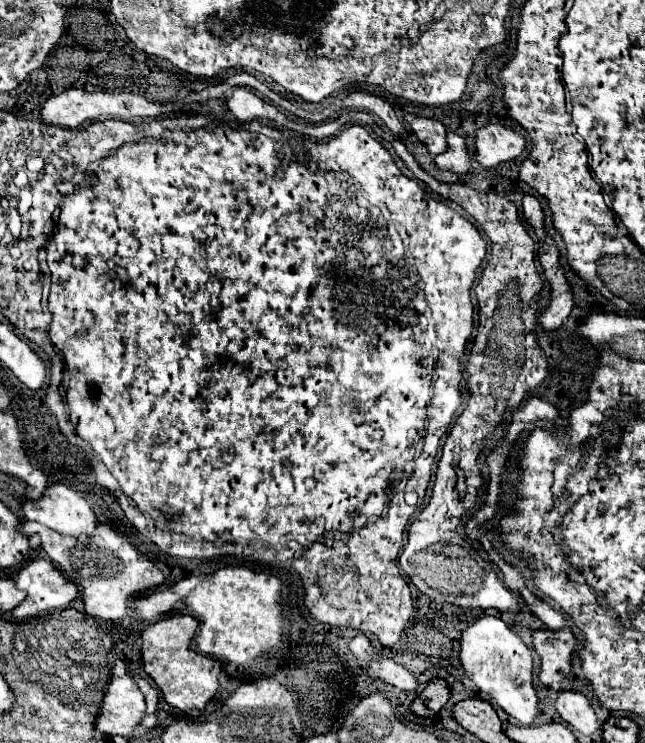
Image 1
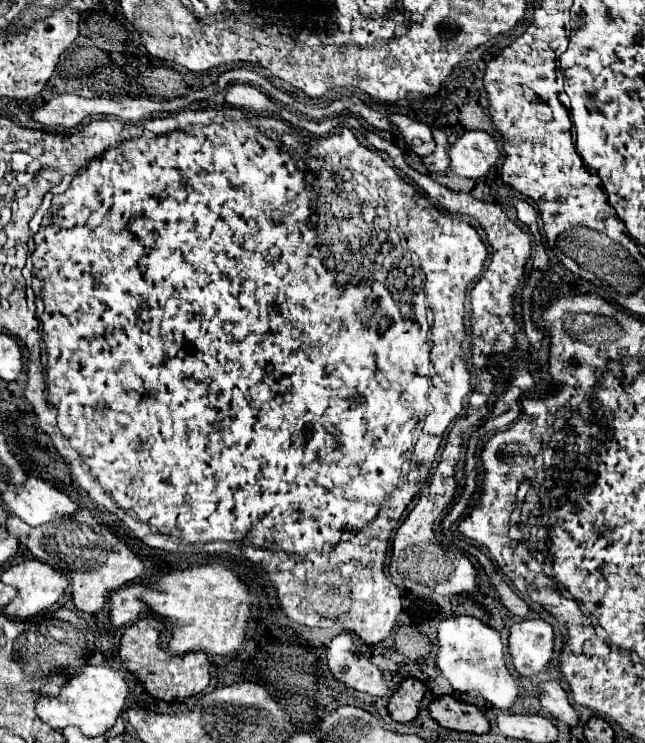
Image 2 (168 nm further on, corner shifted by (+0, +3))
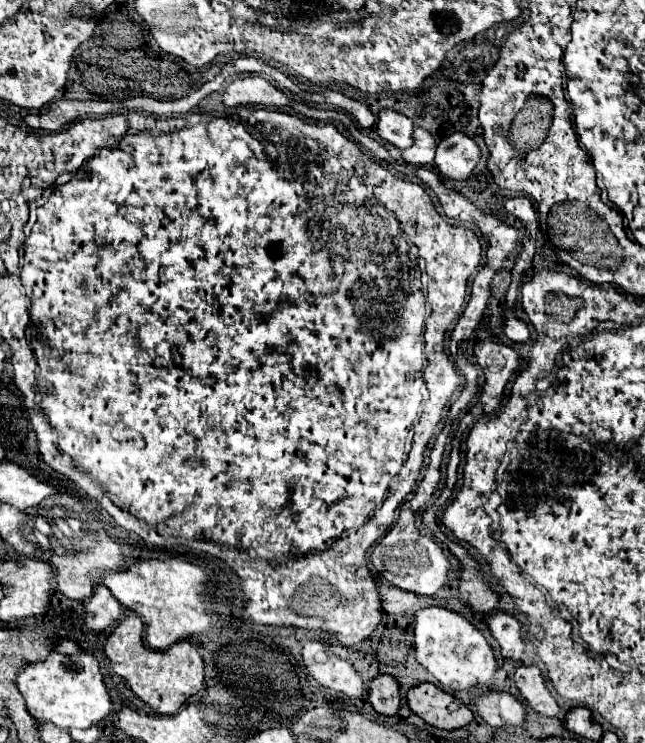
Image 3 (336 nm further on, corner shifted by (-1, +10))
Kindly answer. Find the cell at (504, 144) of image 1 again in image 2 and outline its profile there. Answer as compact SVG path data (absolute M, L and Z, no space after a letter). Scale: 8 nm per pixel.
M471 130L447 148L447 156L453 174L463 178L479 178L497 162L499 148L487 132Z

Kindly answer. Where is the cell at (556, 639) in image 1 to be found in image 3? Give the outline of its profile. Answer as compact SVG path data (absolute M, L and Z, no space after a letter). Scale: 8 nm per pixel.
M494 613L486 619L492 635L500 643L500 653L504 659L518 661L524 655L526 643L522 639L522 625L510 613Z

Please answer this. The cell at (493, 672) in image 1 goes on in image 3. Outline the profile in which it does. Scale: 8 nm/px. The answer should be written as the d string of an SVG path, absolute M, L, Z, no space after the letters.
M428 607L414 615L414 647L416 659L446 689L464 691L478 685L494 683L498 659L486 637L460 613L444 607Z

